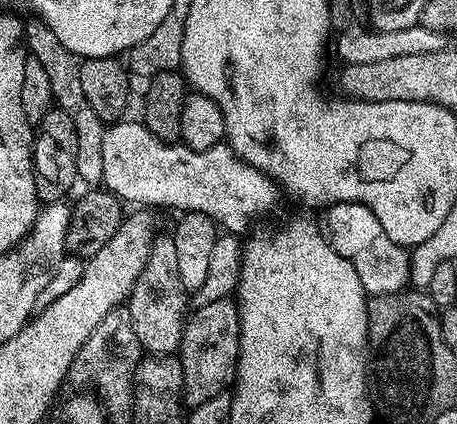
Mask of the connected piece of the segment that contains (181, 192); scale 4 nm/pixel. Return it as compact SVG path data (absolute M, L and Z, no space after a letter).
M119 120L108 125L101 140L102 185L124 203L136 202L134 205L139 208L176 206L179 212L209 216L216 227L222 228L226 233L243 236L247 230L247 221L269 213L279 194L281 195L280 187L274 178L265 176L248 162L241 161L226 144L208 150L194 150L182 144L157 140L157 136L150 134L142 121L127 121Z

